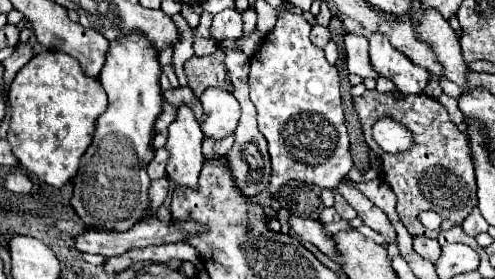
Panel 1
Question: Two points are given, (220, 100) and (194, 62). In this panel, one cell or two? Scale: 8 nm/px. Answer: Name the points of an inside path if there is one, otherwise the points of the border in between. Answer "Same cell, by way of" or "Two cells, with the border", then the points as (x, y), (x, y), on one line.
Two cells, with the border (199, 97), (209, 86), (224, 88), (225, 90), (228, 90), (229, 92), (233, 93)

